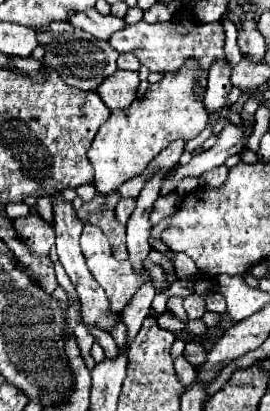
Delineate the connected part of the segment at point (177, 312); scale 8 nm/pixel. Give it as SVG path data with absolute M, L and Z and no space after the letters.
M169 297L169 301L167 301L167 311L169 311L171 315L175 315L177 319L187 321L187 315L185 315L185 309L183 309L183 297Z

